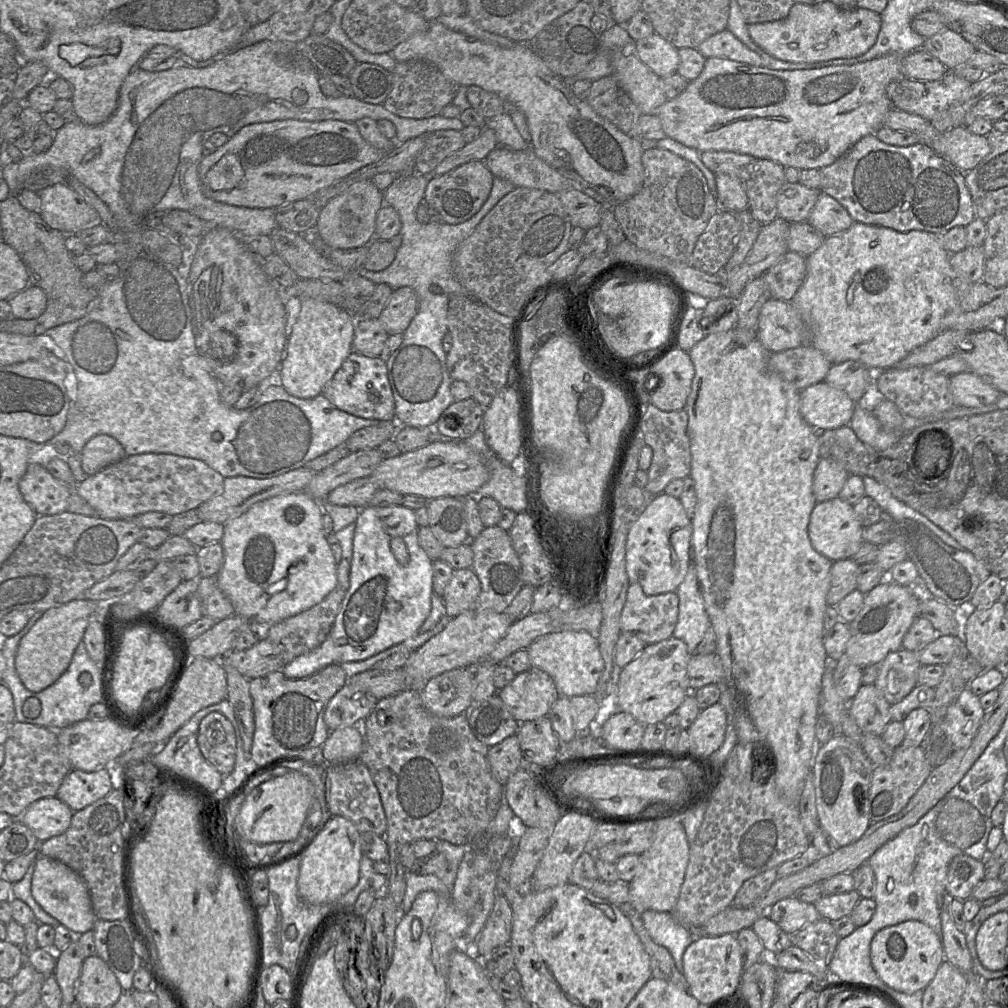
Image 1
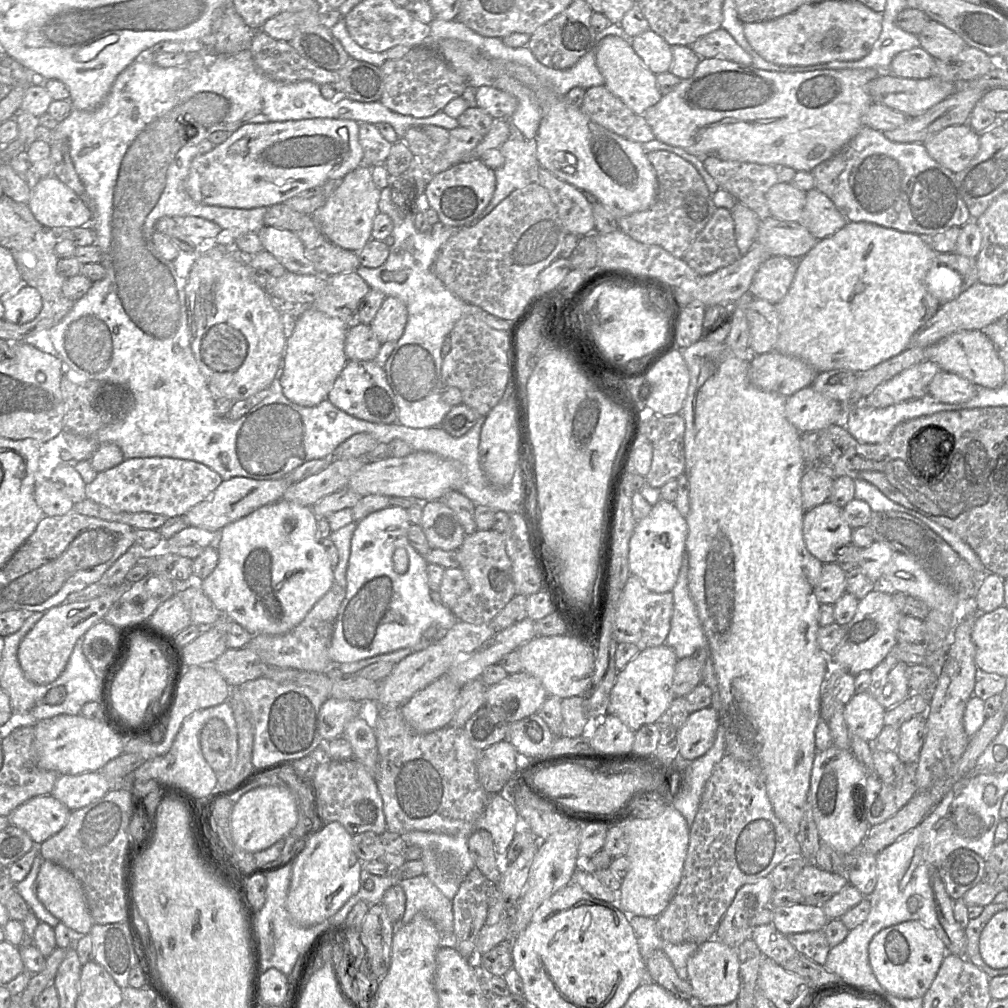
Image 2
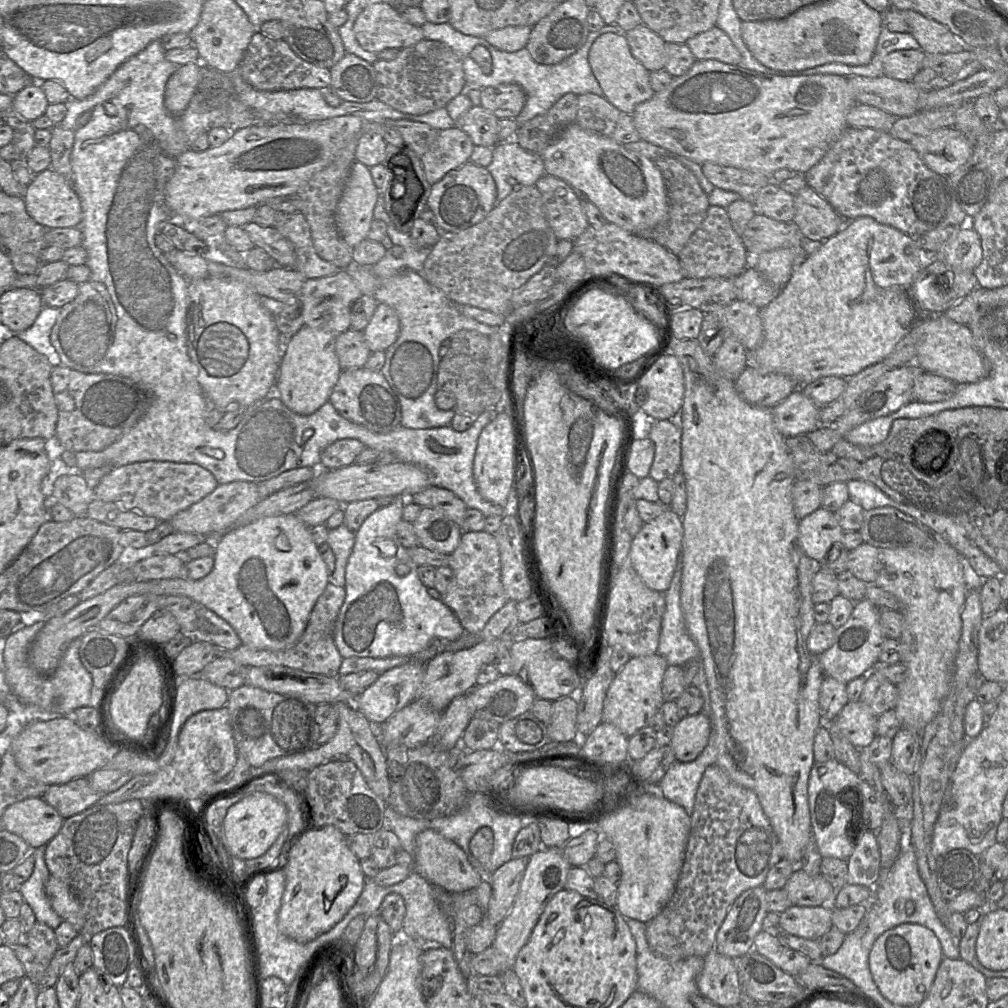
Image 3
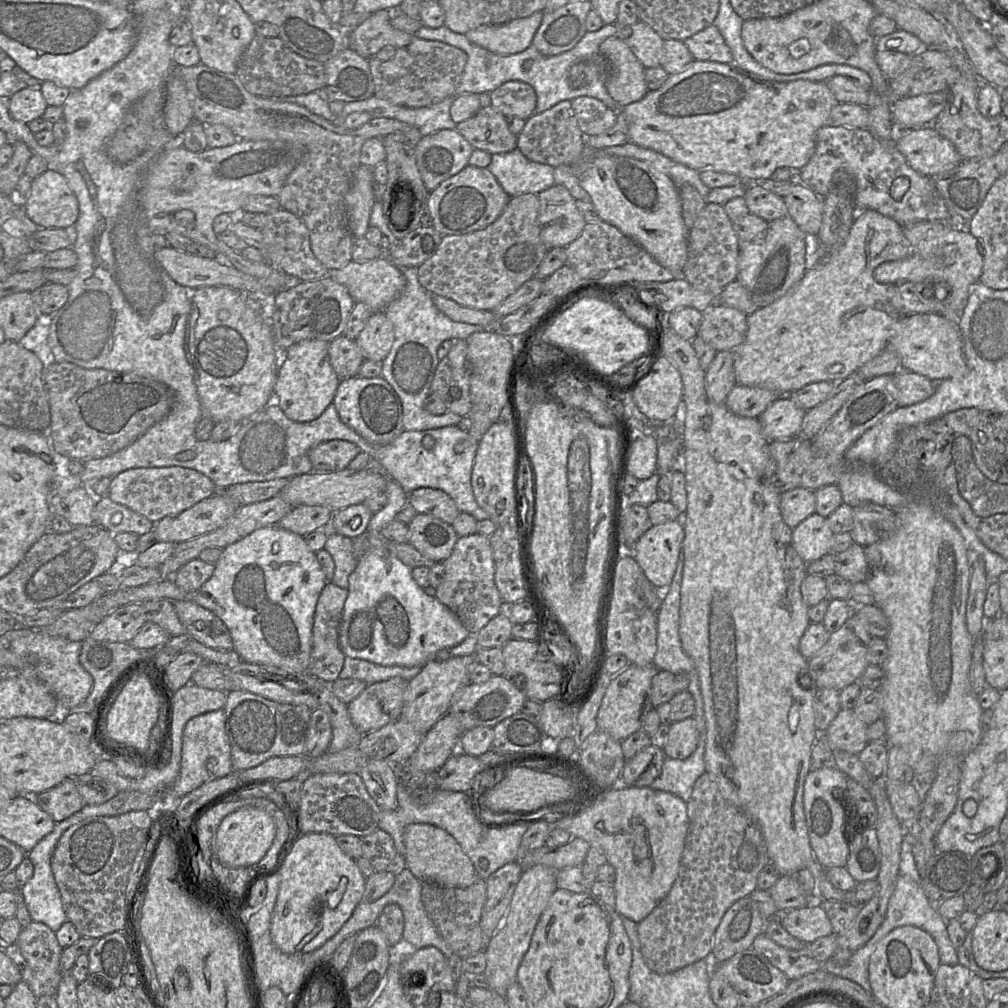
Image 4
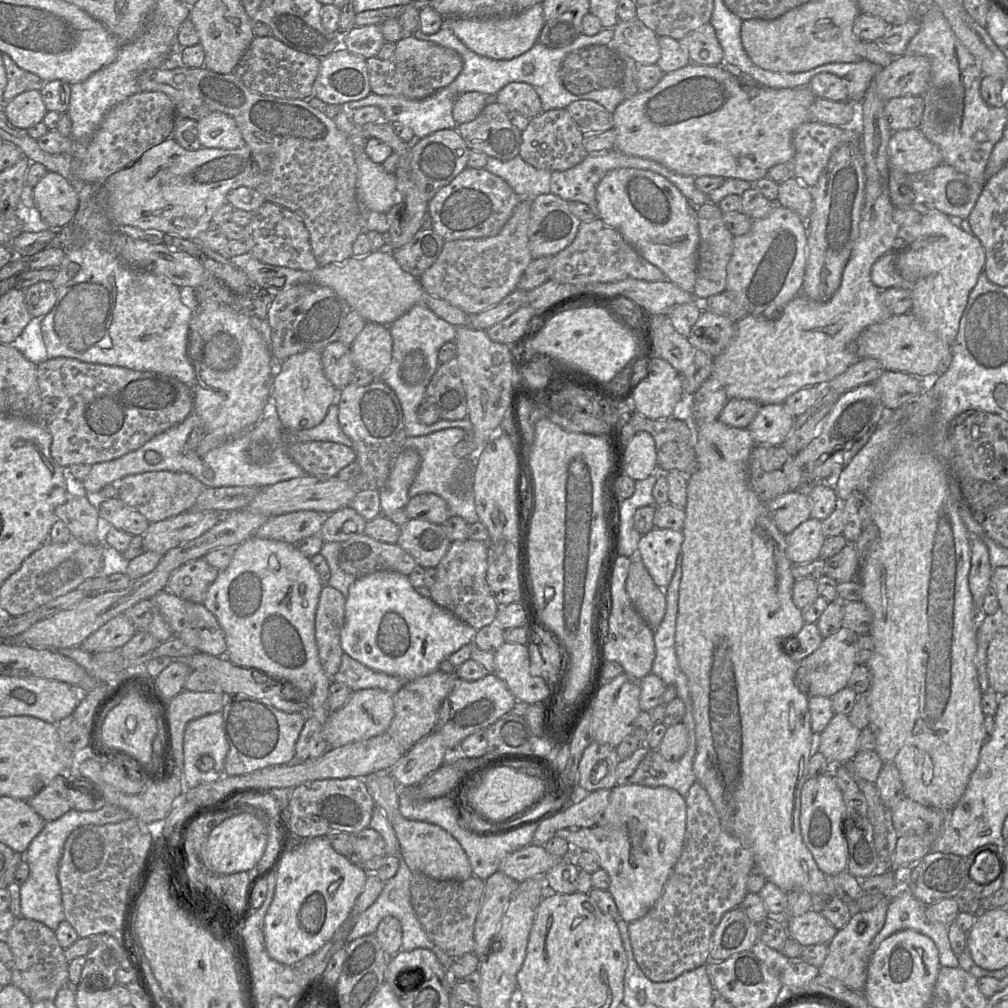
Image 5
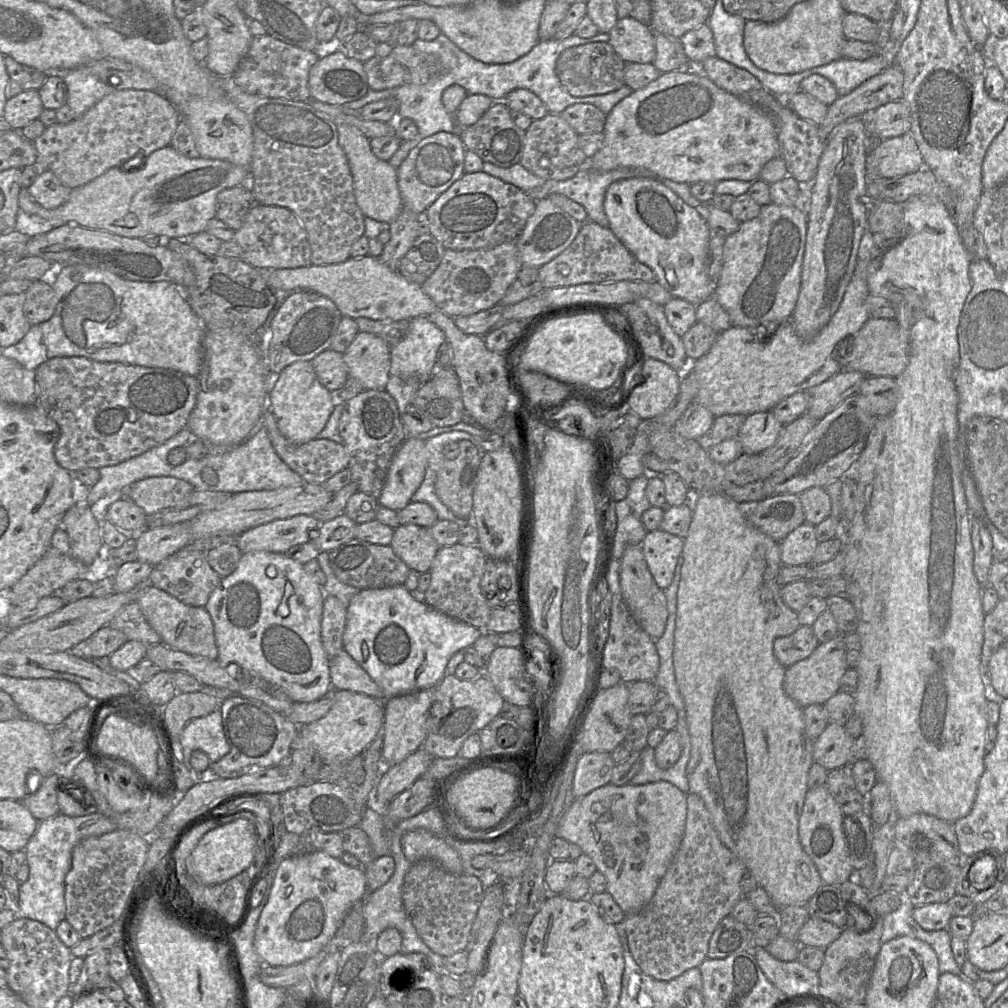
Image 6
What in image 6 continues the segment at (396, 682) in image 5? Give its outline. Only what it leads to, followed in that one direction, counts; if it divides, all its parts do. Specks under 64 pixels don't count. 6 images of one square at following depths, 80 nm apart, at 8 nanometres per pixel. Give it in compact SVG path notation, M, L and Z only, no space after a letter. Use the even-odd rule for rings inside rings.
M344 649L330 658L330 680L334 689L362 693L380 701L386 700L377 683Z

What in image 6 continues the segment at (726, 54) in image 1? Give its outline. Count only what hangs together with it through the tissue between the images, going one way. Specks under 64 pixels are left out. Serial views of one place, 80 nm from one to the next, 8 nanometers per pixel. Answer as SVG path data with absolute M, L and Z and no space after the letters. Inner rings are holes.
M707 23L685 33L679 43L690 65L699 65L705 59L716 56L713 32Z

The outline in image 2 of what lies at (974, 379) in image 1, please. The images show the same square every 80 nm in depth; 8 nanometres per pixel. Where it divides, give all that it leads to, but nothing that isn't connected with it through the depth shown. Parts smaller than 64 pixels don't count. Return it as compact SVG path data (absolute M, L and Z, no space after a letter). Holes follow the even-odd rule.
M940 371L927 387L927 395L946 404L959 404L975 396L978 387L969 380L949 372Z

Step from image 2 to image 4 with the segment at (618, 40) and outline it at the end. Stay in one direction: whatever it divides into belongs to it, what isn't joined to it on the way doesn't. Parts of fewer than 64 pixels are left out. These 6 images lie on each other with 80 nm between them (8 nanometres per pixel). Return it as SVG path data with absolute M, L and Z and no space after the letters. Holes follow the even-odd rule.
M617 35L606 38L599 54L609 63L605 86L619 109L642 99L649 91L645 82L645 67L628 45Z

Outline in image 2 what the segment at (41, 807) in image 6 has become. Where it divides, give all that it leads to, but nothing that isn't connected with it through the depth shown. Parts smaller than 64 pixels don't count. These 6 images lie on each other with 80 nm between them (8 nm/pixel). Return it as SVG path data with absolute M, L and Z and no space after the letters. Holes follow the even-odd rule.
M102 771L79 775L59 775L51 795L70 811L78 810L102 798L111 789L111 782Z

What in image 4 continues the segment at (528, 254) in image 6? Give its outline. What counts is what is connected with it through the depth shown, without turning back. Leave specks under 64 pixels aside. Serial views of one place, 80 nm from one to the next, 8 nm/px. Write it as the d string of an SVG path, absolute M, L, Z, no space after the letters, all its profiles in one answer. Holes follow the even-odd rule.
M553 185L540 192L538 222L540 237L545 247L566 247L582 232L586 225L576 200L561 185Z

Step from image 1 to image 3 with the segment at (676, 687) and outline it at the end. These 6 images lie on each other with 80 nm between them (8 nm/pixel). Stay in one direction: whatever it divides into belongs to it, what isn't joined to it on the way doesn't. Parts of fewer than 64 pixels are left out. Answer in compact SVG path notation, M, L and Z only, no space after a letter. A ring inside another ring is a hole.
M658 653L631 657L615 674L607 691L603 721L615 725L627 737L649 726L650 721L657 712L661 711L665 702L662 694L662 680L668 666L665 658Z

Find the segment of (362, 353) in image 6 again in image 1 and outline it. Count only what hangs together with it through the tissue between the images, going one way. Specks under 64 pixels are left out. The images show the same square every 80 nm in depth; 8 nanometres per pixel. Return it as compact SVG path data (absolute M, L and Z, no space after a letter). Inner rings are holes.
M410 287L395 289L378 320L389 335L404 333L417 313L418 299Z

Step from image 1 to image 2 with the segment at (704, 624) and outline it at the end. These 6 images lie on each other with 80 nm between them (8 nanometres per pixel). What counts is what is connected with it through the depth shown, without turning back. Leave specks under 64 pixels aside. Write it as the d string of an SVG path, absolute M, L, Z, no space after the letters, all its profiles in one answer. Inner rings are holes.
M685 548L679 575L671 591L674 607L670 631L665 641L665 644L674 651L678 660L691 657L698 648L708 646L707 637L689 592L688 569L688 552Z

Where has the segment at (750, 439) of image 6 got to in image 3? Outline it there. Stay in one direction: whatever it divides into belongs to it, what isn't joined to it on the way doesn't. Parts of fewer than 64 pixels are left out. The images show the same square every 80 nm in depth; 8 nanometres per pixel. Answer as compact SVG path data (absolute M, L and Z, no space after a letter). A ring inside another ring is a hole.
M799 388L772 408L775 426L785 438L816 429L820 426L819 414L820 407Z

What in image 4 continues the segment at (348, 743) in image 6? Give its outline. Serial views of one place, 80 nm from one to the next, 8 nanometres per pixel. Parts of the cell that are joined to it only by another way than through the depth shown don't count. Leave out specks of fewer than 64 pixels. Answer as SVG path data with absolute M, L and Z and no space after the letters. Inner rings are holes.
M392 678L368 685L348 705L354 726L366 734L400 718L409 681Z

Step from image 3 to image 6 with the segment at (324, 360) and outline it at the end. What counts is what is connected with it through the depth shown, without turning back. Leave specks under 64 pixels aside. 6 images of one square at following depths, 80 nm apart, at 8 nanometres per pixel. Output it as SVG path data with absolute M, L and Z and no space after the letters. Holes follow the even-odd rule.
M310 361L294 362L274 375L274 383L268 392L268 405L282 435L294 444L317 438L334 409L330 394L319 382Z

